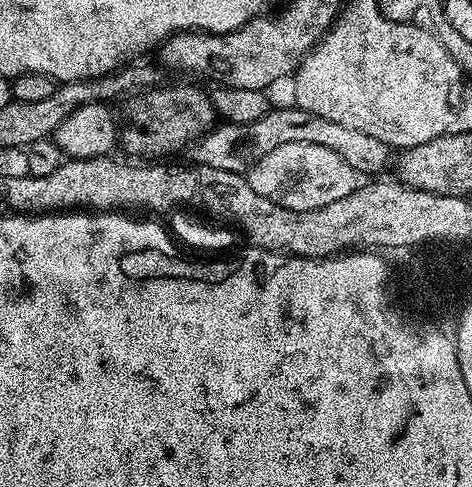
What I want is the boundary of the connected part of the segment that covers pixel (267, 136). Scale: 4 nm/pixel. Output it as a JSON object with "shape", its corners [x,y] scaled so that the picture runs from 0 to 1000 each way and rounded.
{"shape":[[[629,220],[614,224],[581,224],[557,240],[540,238],[530,253],[496,257],[462,253],[436,267],[419,287],[400,300],[400,329],[413,339],[439,339],[466,351],[519,357],[538,333],[549,331],[576,302],[593,302],[593,294],[661,294],[703,310],[752,357],[801,355],[831,322],[831,308],[805,285],[788,285],[788,277],[771,277],[746,261],[729,261],[720,253],[703,253],[678,236],[661,236]]]}

